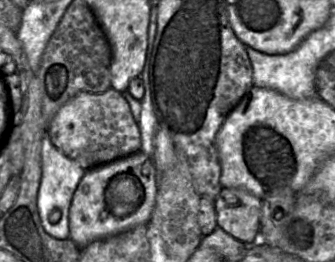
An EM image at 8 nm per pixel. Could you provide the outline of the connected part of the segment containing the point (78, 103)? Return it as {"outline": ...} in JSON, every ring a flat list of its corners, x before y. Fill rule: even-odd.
{"outline":[[110,88,104,93,81,92,63,105,50,121,47,134,52,144,68,158,88,170,133,155,141,149,141,133,130,105,121,92]]}

